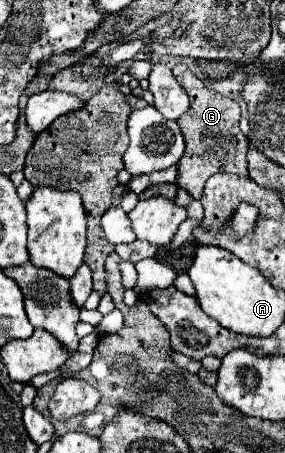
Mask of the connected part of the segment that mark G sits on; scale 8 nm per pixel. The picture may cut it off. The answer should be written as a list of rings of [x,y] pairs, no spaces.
[[[183,63],[173,67],[173,75],[177,83],[191,97],[191,109],[177,121],[185,137],[185,153],[179,161],[177,185],[187,189],[193,195],[193,199],[201,199],[205,181],[215,173],[233,173],[239,177],[249,177],[247,173],[249,141],[239,129],[239,117],[241,117],[239,105],[233,99],[207,89],[203,81],[199,81]]]

